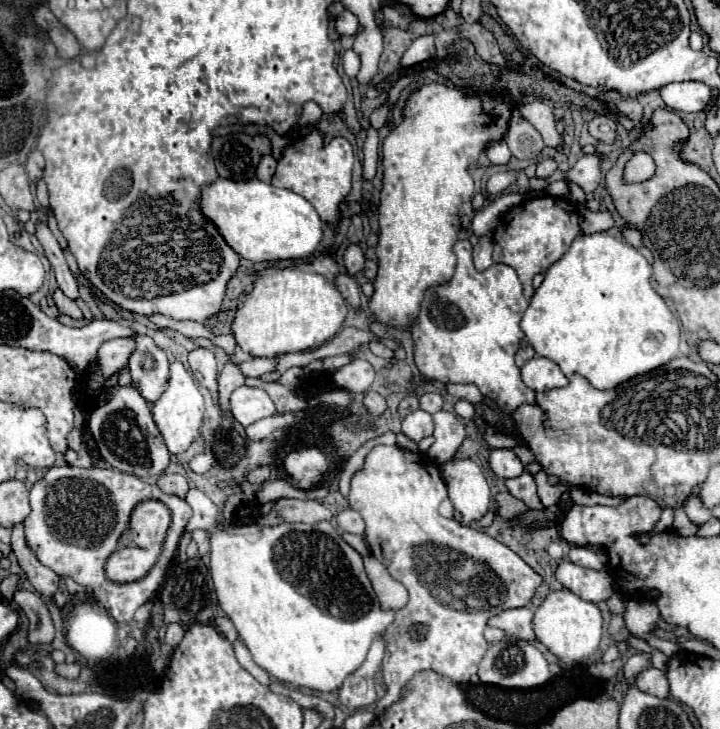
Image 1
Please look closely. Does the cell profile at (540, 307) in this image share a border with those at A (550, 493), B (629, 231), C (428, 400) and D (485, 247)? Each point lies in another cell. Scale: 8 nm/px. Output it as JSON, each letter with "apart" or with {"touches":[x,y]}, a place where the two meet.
{"A":"apart","B":{"touches":[631,245]},"C":"apart","D":"apart"}

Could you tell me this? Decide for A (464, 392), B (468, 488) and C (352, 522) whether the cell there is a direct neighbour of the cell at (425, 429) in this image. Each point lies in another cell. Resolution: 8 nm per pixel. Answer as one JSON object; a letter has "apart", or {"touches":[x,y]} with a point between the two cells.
{"A":"apart","B":"apart","C":"apart"}

